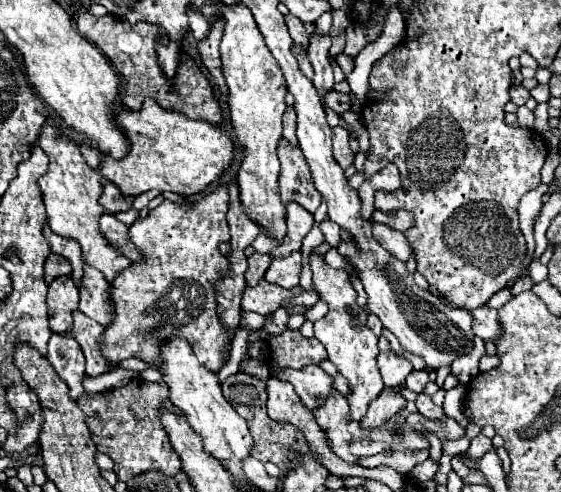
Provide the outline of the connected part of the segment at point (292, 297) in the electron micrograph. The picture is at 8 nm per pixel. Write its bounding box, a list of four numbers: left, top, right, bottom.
[242,282,320,316]

